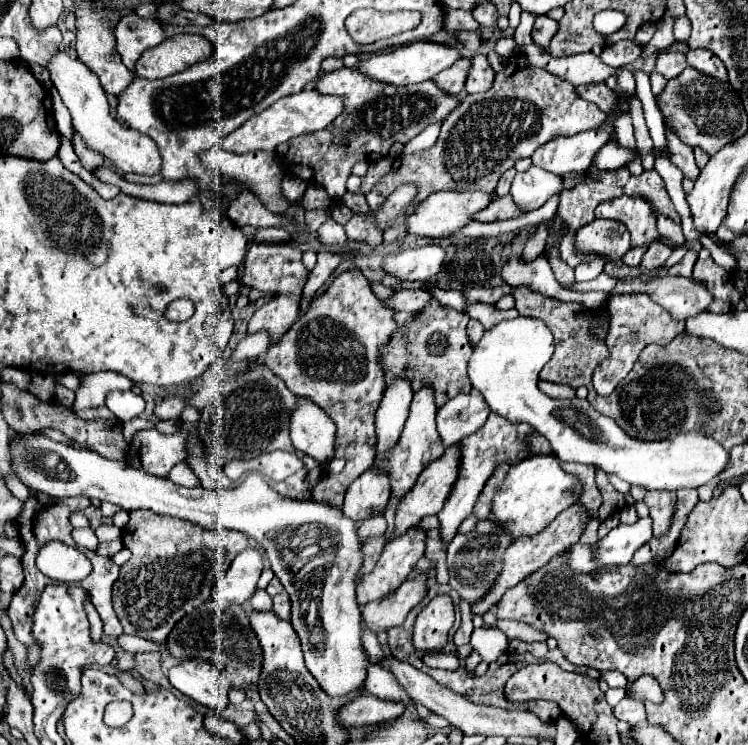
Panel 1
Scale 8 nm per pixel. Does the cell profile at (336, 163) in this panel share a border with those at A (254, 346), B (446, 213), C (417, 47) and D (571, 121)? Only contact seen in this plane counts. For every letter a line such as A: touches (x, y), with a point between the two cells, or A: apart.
A: apart
B: apart
C: touches (390, 82)
D: touches (453, 110)

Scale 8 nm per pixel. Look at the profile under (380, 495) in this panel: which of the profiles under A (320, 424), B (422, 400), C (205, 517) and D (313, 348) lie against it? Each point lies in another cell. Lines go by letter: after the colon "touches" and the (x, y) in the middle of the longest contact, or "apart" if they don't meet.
A: apart
B: touches (389, 478)
C: touches (349, 518)
D: touches (353, 481)

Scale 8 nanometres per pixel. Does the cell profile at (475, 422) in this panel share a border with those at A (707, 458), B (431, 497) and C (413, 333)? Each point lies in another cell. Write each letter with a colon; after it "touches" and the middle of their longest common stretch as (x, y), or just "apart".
A: touches (483, 398)
B: touches (452, 444)
C: touches (455, 396)

